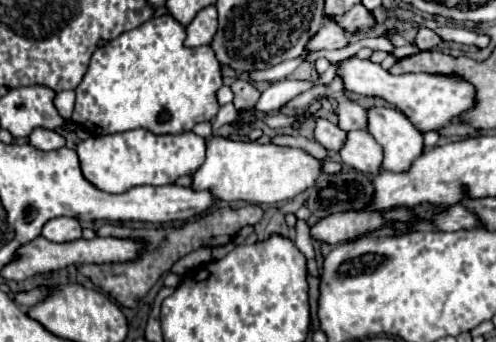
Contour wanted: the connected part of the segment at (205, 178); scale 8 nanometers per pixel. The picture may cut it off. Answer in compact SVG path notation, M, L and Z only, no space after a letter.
M211 135L205 141L207 153L203 165L191 173L193 191L211 191L221 201L247 201L259 205L275 205L293 199L307 187L311 187L319 173L321 161L313 159L301 149L289 149L279 145L261 145L253 141L233 141L221 135Z

